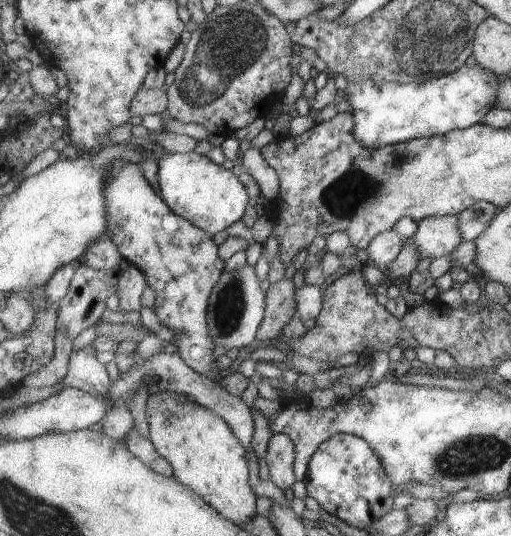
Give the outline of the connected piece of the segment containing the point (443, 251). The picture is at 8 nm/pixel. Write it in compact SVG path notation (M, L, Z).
M461 216L428 217L418 223L417 233L405 240L419 245L425 263L451 257L466 240L461 231Z

